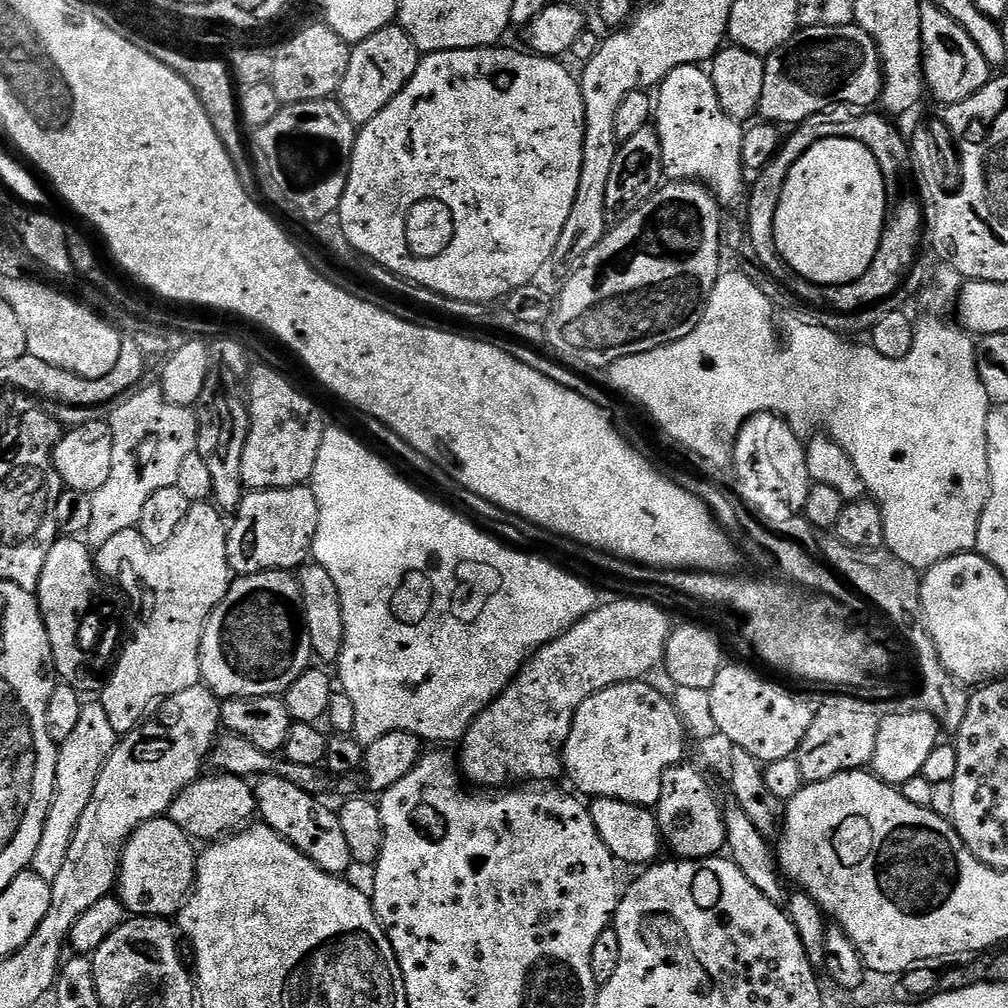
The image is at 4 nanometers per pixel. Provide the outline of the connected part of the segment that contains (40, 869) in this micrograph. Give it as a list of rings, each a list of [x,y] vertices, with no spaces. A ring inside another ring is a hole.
[[[99,702],[85,703],[81,716],[66,742],[58,745],[56,754],[56,785],[50,802],[50,810],[46,814],[46,822],[42,830],[42,842],[38,842],[38,850],[34,854],[30,868],[42,878],[53,880],[58,878],[62,866],[66,862],[66,853],[70,850],[70,842],[74,842],[74,830],[78,830],[78,822],[82,813],[90,803],[94,794],[94,786],[98,786],[98,778],[104,769],[104,763],[116,749],[118,733],[110,726],[110,717]]]

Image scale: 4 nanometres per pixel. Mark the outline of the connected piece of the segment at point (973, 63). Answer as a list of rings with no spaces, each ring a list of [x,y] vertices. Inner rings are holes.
[[[931,2],[920,9],[920,51],[927,91],[934,99],[941,100],[941,105],[961,104],[988,85],[990,65],[982,58],[982,50],[974,46],[974,38],[970,38],[950,14]]]

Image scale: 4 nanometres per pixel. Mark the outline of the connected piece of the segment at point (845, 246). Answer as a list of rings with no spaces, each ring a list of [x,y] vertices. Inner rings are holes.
[[[831,136],[819,140],[788,172],[784,189],[780,192],[777,216],[774,218],[774,238],[780,256],[802,278],[811,284],[835,286],[849,284],[857,280],[874,262],[880,239],[884,233],[884,225],[890,215],[888,204],[890,188],[884,182],[882,170],[862,142],[854,142],[850,138]]]

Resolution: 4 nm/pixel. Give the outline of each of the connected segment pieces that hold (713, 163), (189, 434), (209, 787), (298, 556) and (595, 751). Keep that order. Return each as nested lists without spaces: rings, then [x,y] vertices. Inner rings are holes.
[[[687,64],[670,70],[668,77],[658,85],[658,91],[654,96],[654,127],[662,146],[664,174],[669,181],[695,180],[710,189],[713,196],[724,206],[734,203],[740,195],[745,195],[746,169],[742,158],[745,129],[741,121],[730,118],[722,110],[711,75],[703,67]]]
[[[159,387],[143,388],[133,391],[111,409],[114,458],[110,461],[110,478],[106,478],[97,492],[91,493],[86,543],[93,550],[106,546],[114,534],[136,528],[150,494],[176,487],[182,461],[186,454],[196,451],[195,411],[168,401]]]
[[[227,774],[208,775],[201,775],[199,780],[186,786],[186,790],[182,790],[178,798],[174,798],[166,813],[167,819],[172,820],[174,826],[181,828],[196,842],[215,842],[243,829],[257,815],[256,794],[253,785],[245,777]]]
[[[308,486],[249,491],[236,509],[234,519],[236,521],[231,521],[228,530],[228,565],[237,577],[253,576],[259,572],[288,572],[299,569],[309,559],[314,534],[318,530],[318,502]]]
[[[625,680],[586,698],[586,702],[578,706],[570,734],[562,746],[562,768],[572,779],[571,787],[581,797],[655,806],[660,802],[662,778],[685,759],[684,740],[686,729],[676,713],[675,703],[644,680]]]

